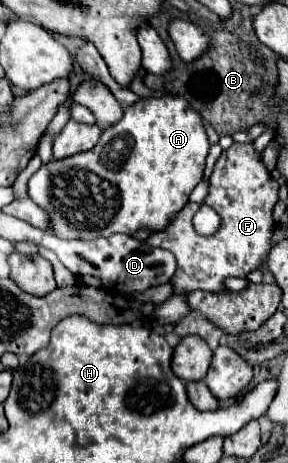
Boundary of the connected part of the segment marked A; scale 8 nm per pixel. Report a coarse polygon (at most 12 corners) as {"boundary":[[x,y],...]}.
{"boundary":[[141,98],[41,166],[59,238],[159,232],[201,182],[201,114]]}

